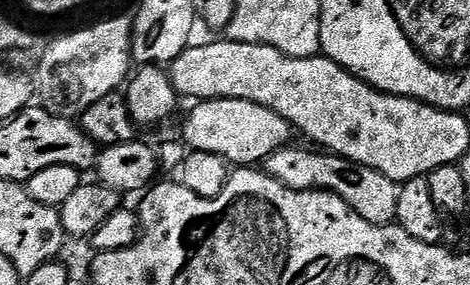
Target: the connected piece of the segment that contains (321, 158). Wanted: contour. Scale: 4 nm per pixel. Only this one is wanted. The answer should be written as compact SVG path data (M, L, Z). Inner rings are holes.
M310 149L299 154L298 189L314 190L318 187L320 190L329 190L341 196L341 200L345 200L352 210L356 210L361 217L369 220L369 224L390 226L395 222L400 183L389 180L389 176L373 168L365 168L365 164L357 164L353 160L342 158L339 154Z

